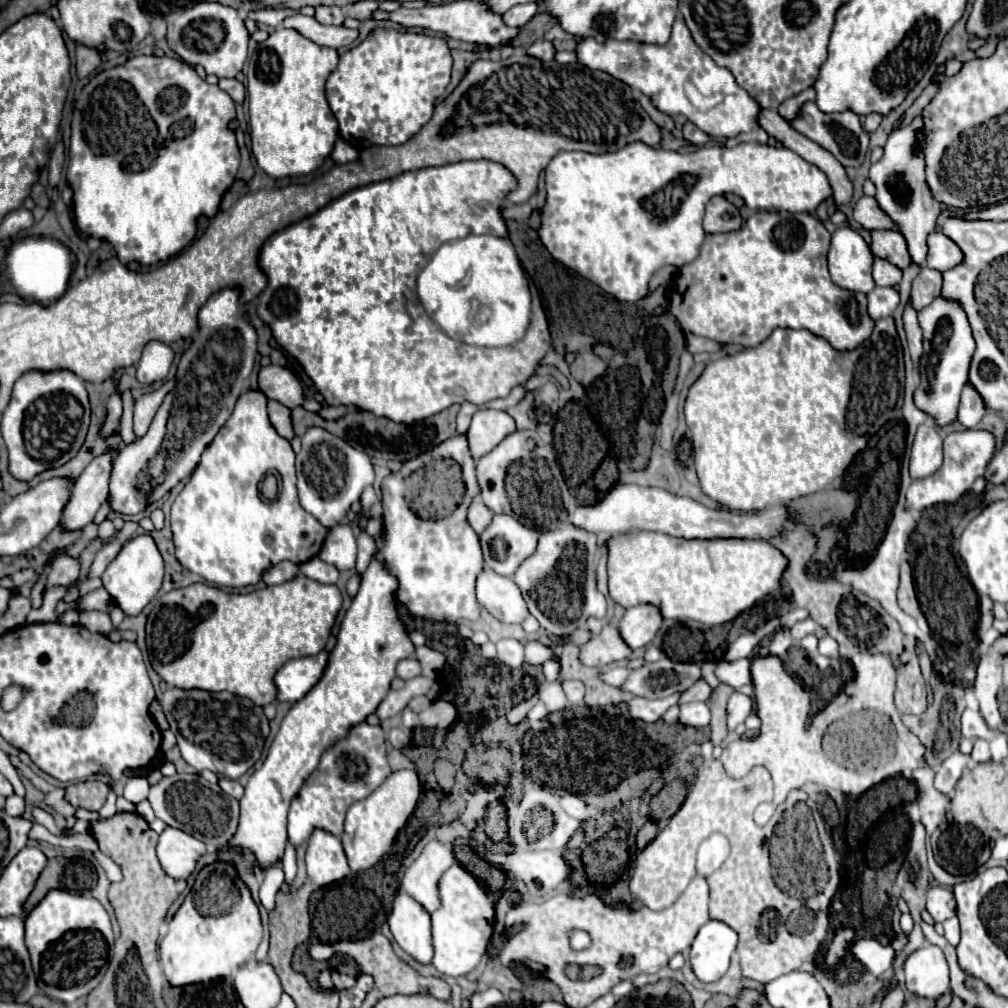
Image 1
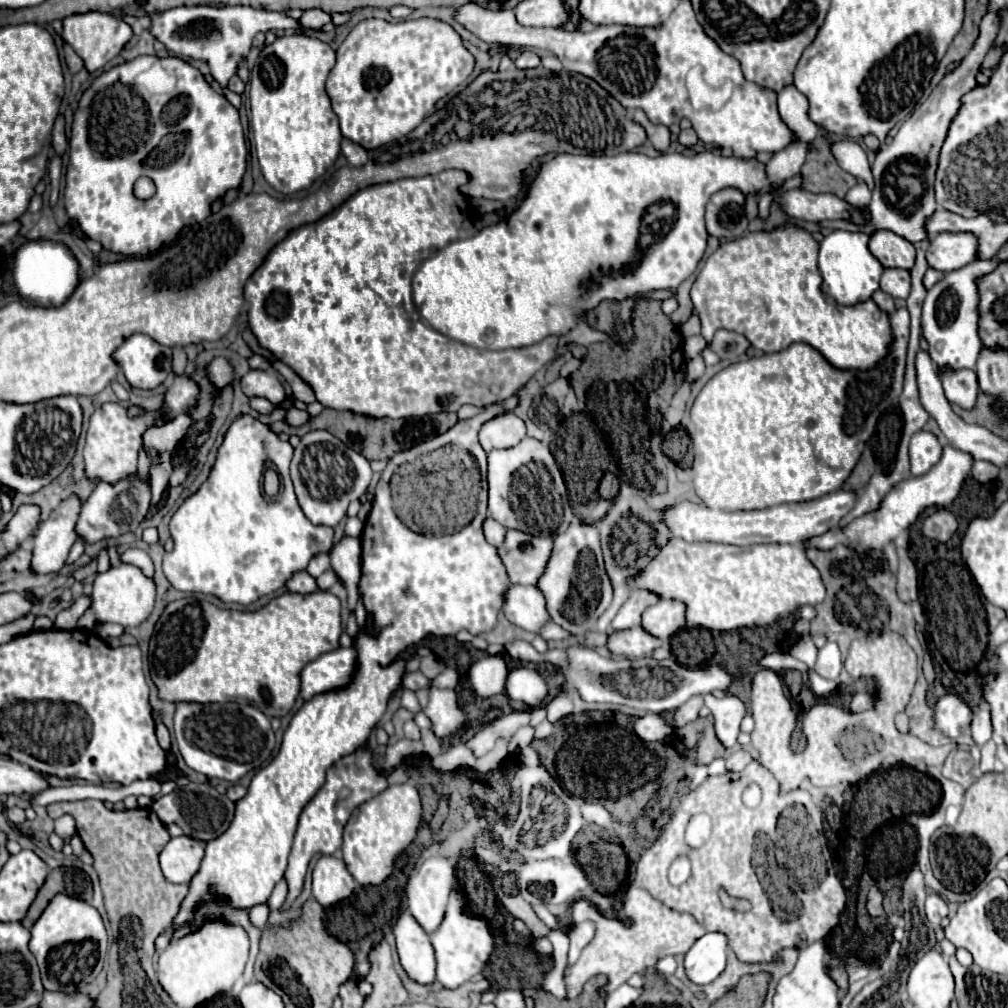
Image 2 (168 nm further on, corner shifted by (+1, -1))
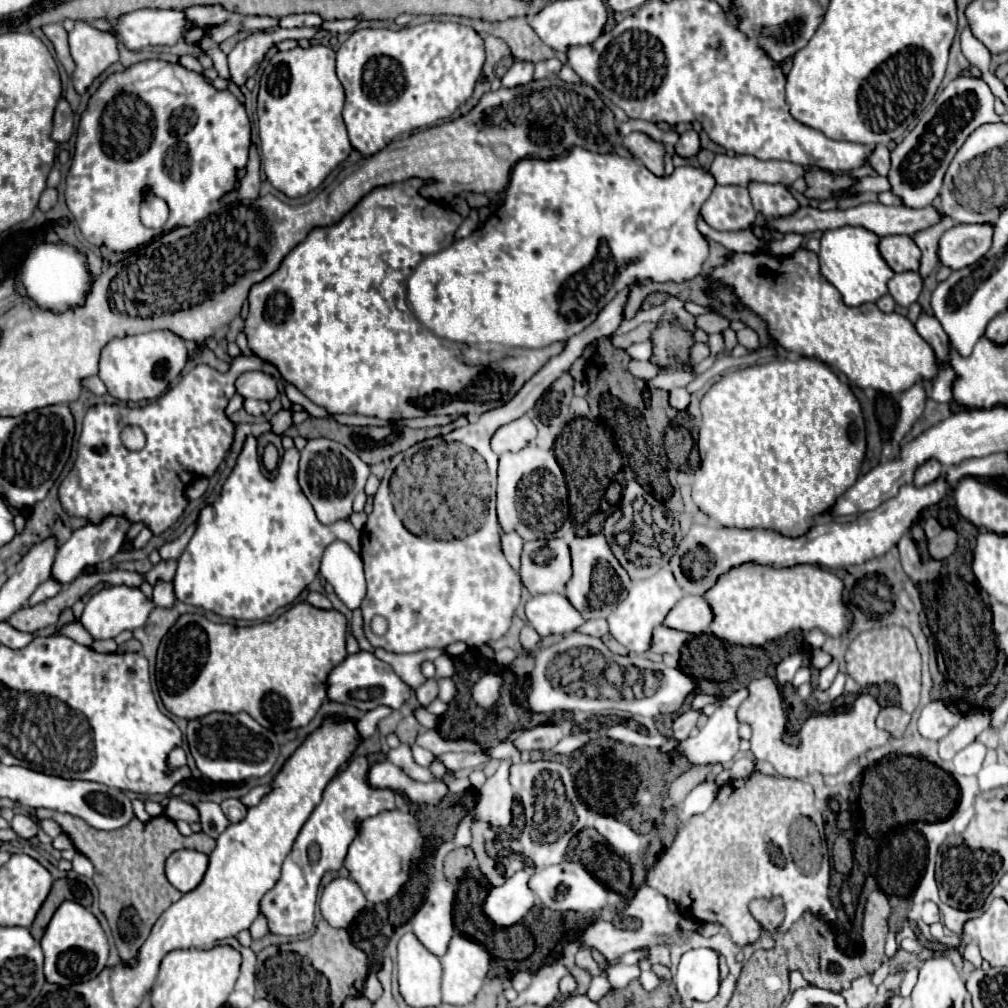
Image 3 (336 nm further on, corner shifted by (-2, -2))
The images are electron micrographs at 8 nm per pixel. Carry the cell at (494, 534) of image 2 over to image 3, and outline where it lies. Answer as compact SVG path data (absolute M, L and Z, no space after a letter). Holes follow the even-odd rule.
M509 532L501 536L501 544L503 544L503 554L507 558L507 562L511 564L511 568L515 572L519 572L521 566L521 548L523 548L523 538L517 532Z

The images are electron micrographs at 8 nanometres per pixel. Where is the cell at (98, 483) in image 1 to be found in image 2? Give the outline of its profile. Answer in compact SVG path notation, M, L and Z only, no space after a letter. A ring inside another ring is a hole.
M70 495L70 499L64 499L38 527L32 551L32 569L36 573L52 573L66 563L68 553L78 539L78 535L74 535L74 523L78 523L80 511L82 499Z

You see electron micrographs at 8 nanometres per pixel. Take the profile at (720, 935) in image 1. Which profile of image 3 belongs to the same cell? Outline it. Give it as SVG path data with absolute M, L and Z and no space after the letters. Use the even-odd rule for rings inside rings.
M695 948L681 956L673 976L683 1000L709 1002L719 992L719 956L711 948Z

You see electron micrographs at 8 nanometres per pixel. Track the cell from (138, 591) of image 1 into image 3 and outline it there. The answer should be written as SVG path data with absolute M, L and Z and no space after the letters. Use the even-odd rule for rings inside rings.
M111 586L111 588L103 588L101 592L97 592L95 596L89 598L79 622L91 634L93 640L107 640L107 638L115 638L123 630L135 630L135 628L143 626L147 622L149 612L153 610L153 606L155 604L149 602L143 596L143 592L137 590L137 588Z

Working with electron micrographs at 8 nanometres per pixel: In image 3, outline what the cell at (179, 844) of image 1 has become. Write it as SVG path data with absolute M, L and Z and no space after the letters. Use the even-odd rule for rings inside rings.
M177 850L167 858L167 880L183 894L199 886L207 870L207 856L197 850Z

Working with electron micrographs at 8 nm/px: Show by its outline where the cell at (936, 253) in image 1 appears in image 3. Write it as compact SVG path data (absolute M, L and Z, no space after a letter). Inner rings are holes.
M955 224L939 240L939 258L951 270L975 264L991 248L991 224Z

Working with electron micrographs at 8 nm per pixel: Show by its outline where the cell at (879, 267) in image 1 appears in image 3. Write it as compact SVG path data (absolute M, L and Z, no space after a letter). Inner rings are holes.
M901 272L889 280L889 294L899 306L905 306L905 308L917 302L921 290L923 290L923 280L919 272Z

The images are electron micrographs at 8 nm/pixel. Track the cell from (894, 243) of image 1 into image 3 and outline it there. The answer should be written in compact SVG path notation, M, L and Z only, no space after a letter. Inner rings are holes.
M883 236L879 242L879 252L893 272L919 270L921 250L911 236Z

